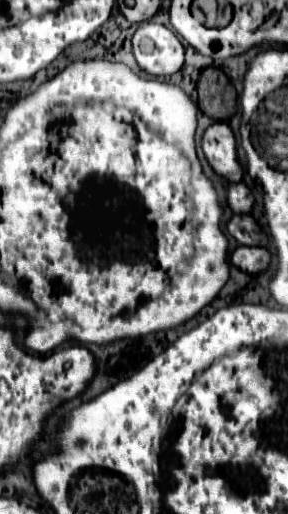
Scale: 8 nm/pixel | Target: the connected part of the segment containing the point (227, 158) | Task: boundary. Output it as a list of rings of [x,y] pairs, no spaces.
[[[215,122],[205,130],[203,152],[217,174],[225,176],[229,182],[243,180],[243,168],[235,150],[235,136],[225,122]]]

